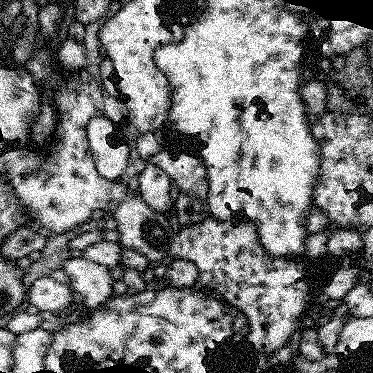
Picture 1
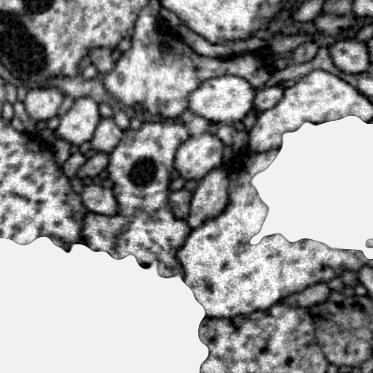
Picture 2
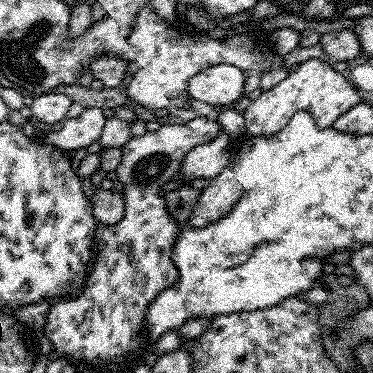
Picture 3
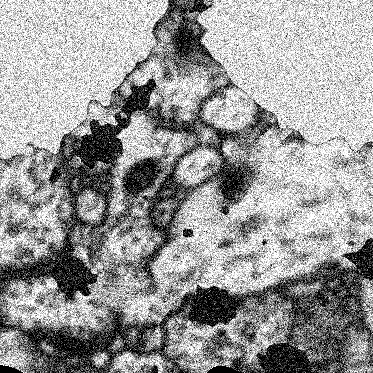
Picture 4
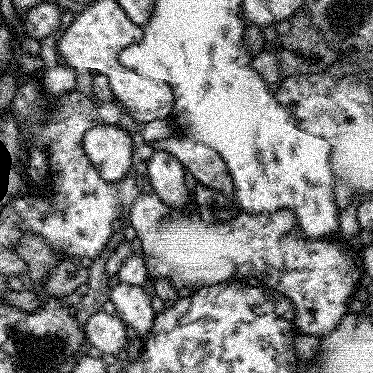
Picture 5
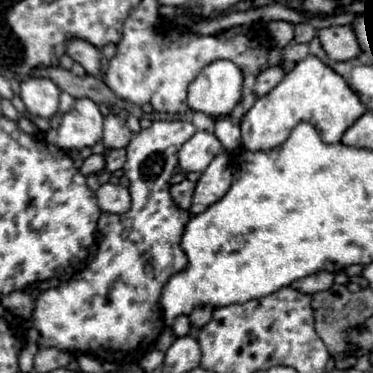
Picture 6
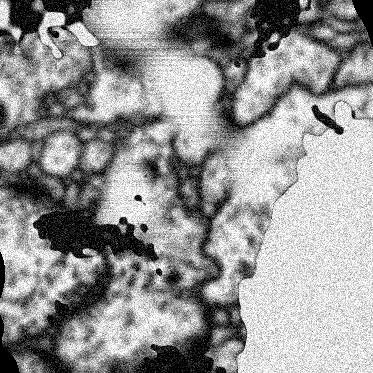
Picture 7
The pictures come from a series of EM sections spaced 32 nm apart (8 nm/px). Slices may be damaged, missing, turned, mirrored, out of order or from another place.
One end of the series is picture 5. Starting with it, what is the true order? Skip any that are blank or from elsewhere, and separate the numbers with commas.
5, 1, 3, 6, 4, 2, 7

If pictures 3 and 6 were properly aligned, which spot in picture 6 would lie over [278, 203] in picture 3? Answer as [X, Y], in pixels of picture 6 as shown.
[290, 215]

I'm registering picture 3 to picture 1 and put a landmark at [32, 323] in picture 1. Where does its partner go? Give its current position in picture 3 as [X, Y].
[12, 103]

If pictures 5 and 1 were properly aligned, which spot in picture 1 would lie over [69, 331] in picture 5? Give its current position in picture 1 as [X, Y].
[11, 291]

